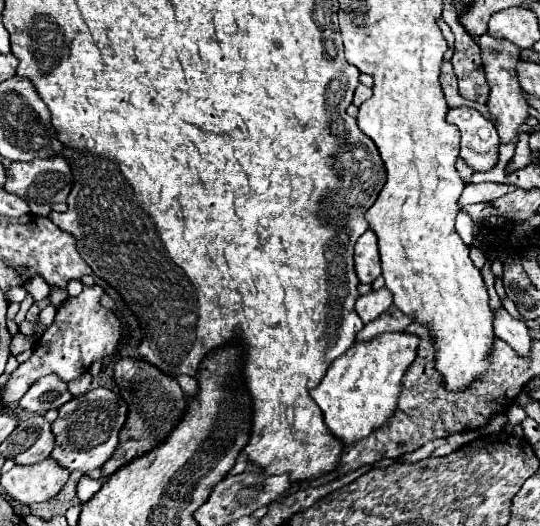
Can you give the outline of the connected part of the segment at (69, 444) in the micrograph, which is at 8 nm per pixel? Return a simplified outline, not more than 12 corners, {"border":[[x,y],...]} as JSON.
{"border":[[74,396],[52,422],[52,458],[88,474],[118,446],[124,400]]}

